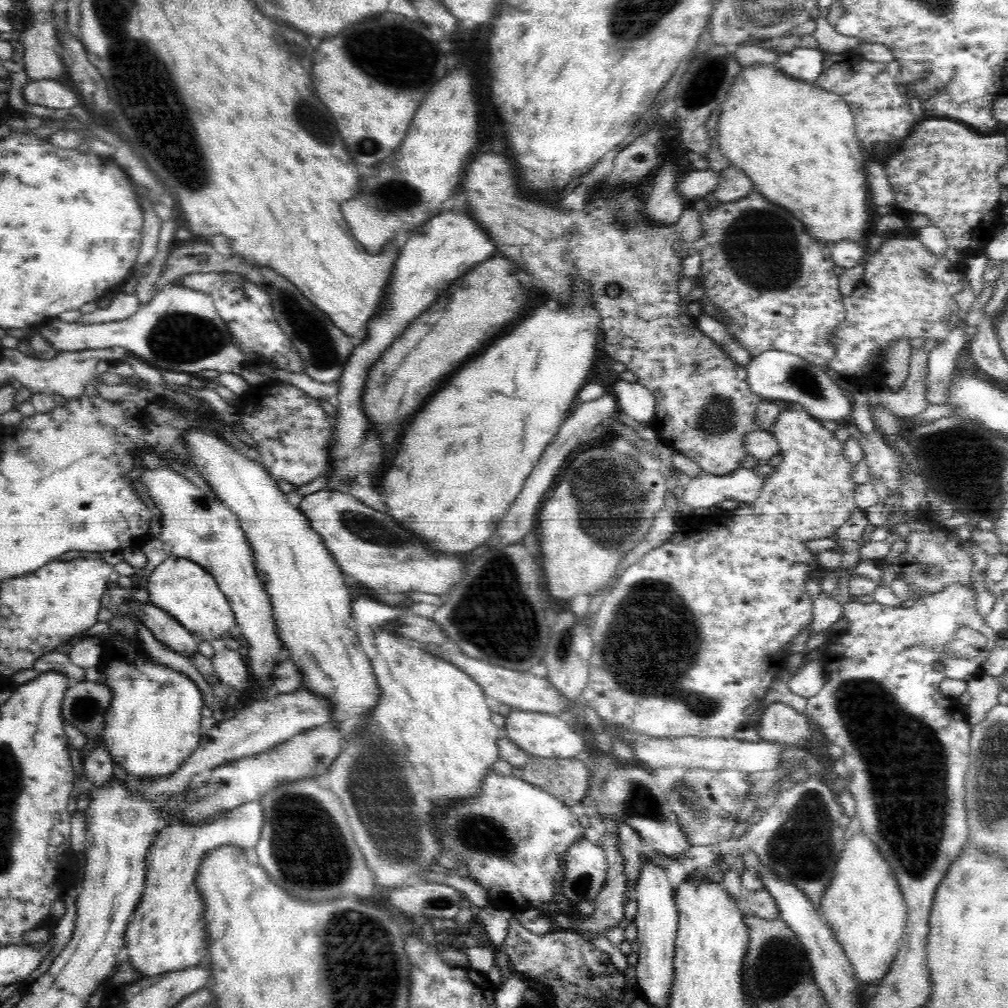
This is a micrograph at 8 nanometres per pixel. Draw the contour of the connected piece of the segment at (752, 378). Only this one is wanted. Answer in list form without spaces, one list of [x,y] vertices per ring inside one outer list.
[[[772,349],[753,356],[747,364],[746,383],[750,391],[761,396],[761,399],[788,401],[800,404],[803,410],[820,424],[831,421],[845,423],[853,410],[854,402],[830,377],[823,366],[808,363],[802,357]]]

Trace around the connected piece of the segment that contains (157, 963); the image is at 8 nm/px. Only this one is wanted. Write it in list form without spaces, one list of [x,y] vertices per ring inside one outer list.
[[[248,801],[229,811],[222,811],[215,819],[201,825],[186,825],[180,821],[172,821],[169,825],[163,824],[155,843],[148,851],[146,860],[147,880],[143,896],[137,910],[130,916],[126,928],[126,947],[128,961],[140,973],[140,978],[187,969],[208,959],[209,934],[206,930],[205,901],[202,899],[197,886],[198,866],[208,856],[208,852],[222,846],[237,846],[241,850],[255,847],[260,840],[264,817],[261,803]]]

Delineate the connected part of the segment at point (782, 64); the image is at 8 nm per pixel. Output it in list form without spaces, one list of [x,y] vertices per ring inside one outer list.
[[[794,48],[780,54],[774,65],[796,80],[814,83],[824,70],[824,56],[826,53],[818,48]]]

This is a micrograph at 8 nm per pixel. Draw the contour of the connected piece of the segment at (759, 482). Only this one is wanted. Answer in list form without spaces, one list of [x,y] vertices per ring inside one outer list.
[[[740,468],[725,475],[702,471],[679,492],[680,501],[695,510],[696,516],[728,499],[752,504],[760,496],[762,488],[764,476],[758,475],[754,469]]]

